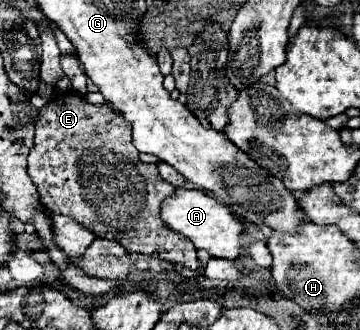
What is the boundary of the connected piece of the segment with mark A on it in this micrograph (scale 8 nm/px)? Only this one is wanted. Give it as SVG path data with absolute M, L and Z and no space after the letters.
M177 187L173 195L169 195L169 199L161 203L161 219L171 231L181 233L195 245L195 249L207 251L211 257L235 259L243 255L241 243L239 243L239 233L243 231L243 225L239 223L239 219L235 219L225 205L217 203L211 195L199 189Z

